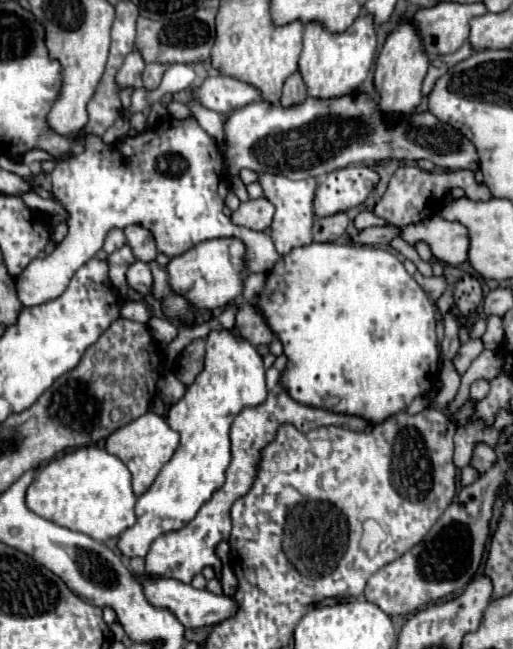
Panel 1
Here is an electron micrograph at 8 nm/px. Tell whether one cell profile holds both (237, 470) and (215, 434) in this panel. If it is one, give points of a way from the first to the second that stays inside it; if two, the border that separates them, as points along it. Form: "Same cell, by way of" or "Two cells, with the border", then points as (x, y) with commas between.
Two cells, with the border (210, 499), (212, 494), (218, 488), (221, 488), (225, 482), (225, 471), (231, 460), (230, 428), (234, 418), (237, 418), (238, 414), (245, 408)

